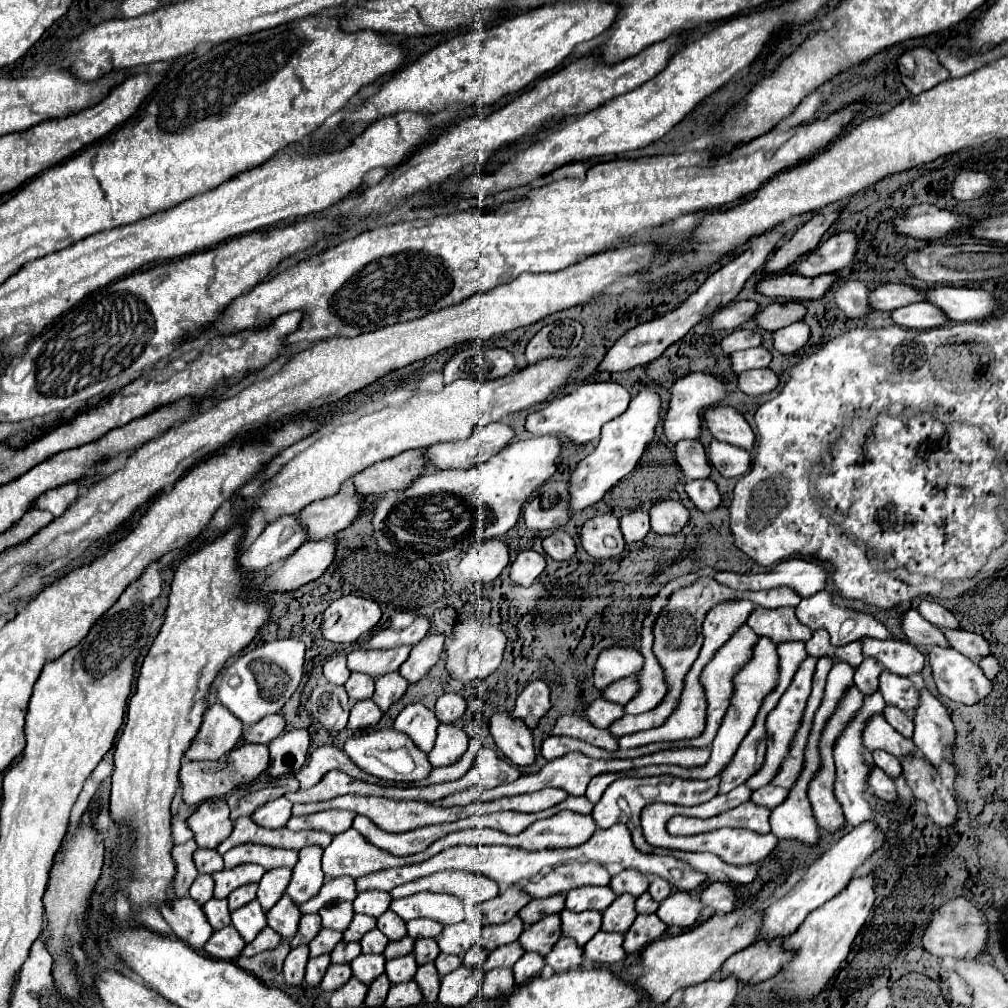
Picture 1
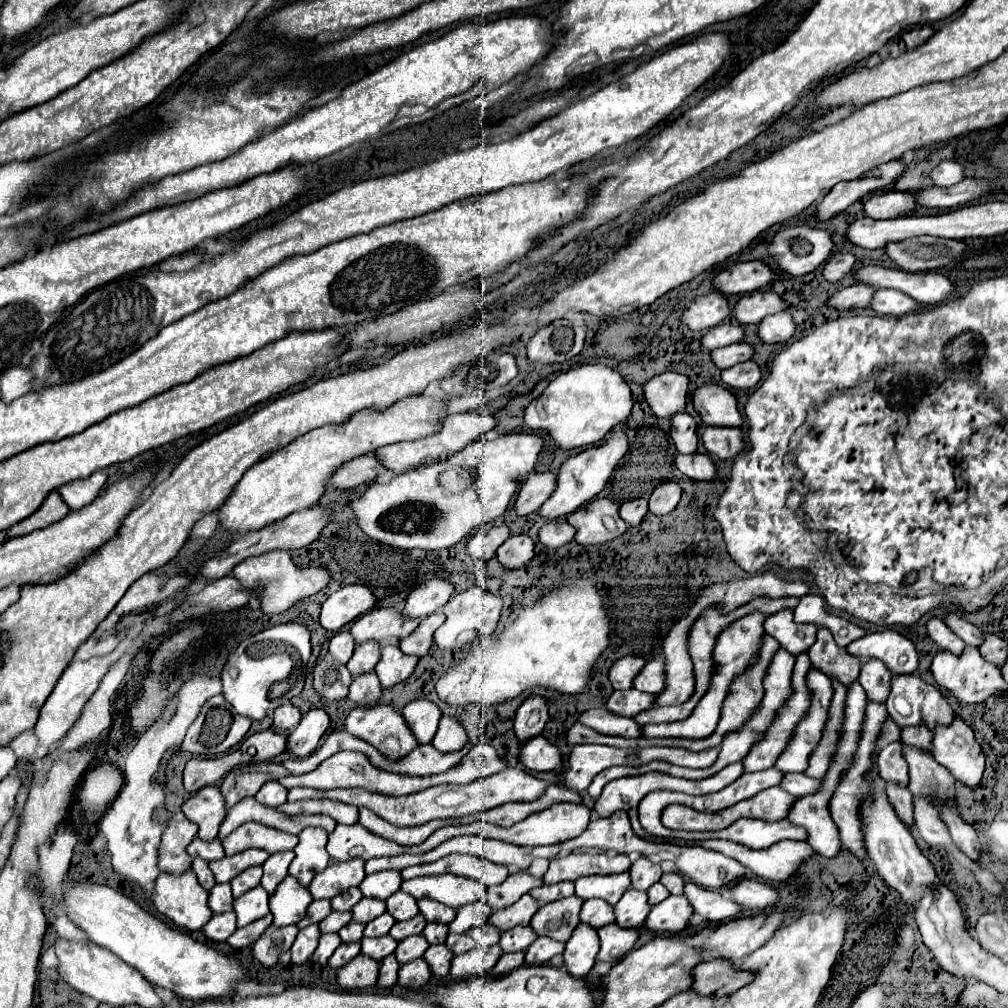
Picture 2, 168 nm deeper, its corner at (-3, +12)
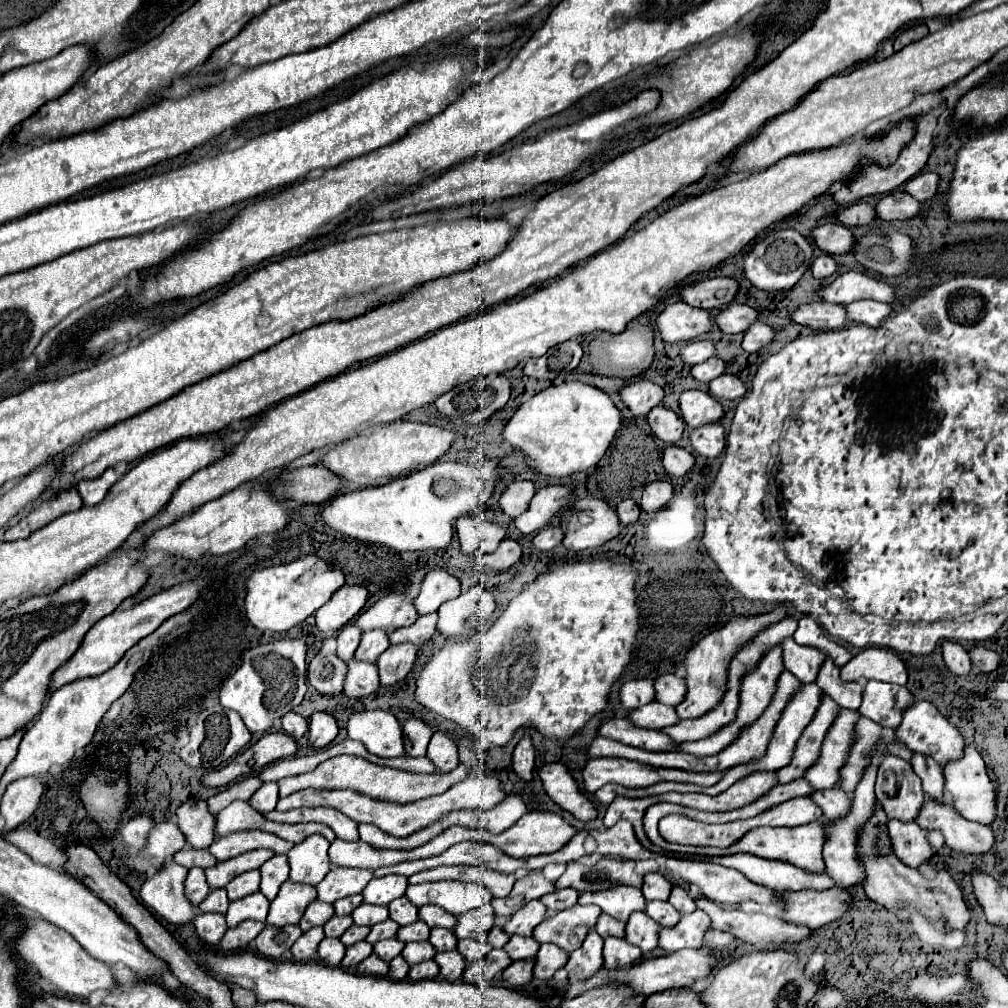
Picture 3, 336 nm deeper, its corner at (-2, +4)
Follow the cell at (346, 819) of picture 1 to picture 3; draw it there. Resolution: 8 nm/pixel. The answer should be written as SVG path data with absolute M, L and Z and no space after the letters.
M303 807L303 809L291 809L291 811L269 811L265 813L265 817L269 821L279 821L279 823L309 823L309 821L317 821L317 823L325 823L329 825L335 835L343 841L355 841L359 839L357 833L357 825L355 821L351 821L349 817L343 817L343 813L339 813L337 809L327 809L327 807Z

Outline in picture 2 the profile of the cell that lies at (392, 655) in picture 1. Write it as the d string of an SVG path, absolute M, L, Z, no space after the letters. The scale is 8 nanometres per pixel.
M378 607L352 621L350 633L354 635L358 645L370 639L384 643L386 639L406 637L408 633L412 633L412 629L416 629L416 625L418 621L414 617L402 615L396 607Z

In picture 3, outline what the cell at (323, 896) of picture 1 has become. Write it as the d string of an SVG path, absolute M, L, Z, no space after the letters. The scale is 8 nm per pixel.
M333 867L327 877L317 885L317 899L323 903L335 903L337 899L357 895L373 879L369 869Z

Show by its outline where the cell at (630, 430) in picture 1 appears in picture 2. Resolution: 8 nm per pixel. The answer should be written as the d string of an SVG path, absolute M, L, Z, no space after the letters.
M624 423L616 425L616 429L608 435L606 443L600 443L598 447L590 447L574 457L568 457L562 467L558 469L556 475L556 489L552 491L552 495L546 499L546 503L536 511L538 515L546 517L546 519L558 519L564 515L574 513L578 507L582 507L586 501L590 501L596 493L600 493L604 489L604 485L608 483L608 477L612 475L614 467L620 463L620 459L624 457L624 453L628 451L628 441L626 441L626 431L622 427Z

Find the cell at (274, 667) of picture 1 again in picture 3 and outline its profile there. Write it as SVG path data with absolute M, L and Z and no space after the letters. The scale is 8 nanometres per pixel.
M277 639L243 653L241 667L223 683L221 705L241 715L251 733L265 733L277 719L293 711L307 691L307 645L301 639Z

